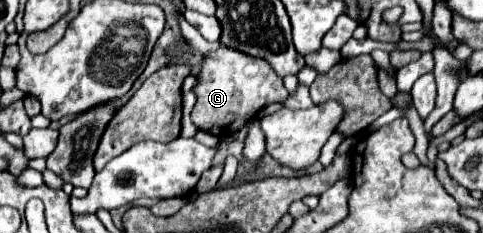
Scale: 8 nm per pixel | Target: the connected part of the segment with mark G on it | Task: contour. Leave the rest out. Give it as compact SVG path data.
M223 44L203 58L201 70L197 74L197 84L193 86L193 94L197 96L197 104L191 112L193 124L199 130L215 136L227 136L227 130L237 130L227 126L235 122L245 122L263 106L271 102L285 102L285 98L289 98L283 80L263 58L253 58L241 50L227 48Z

